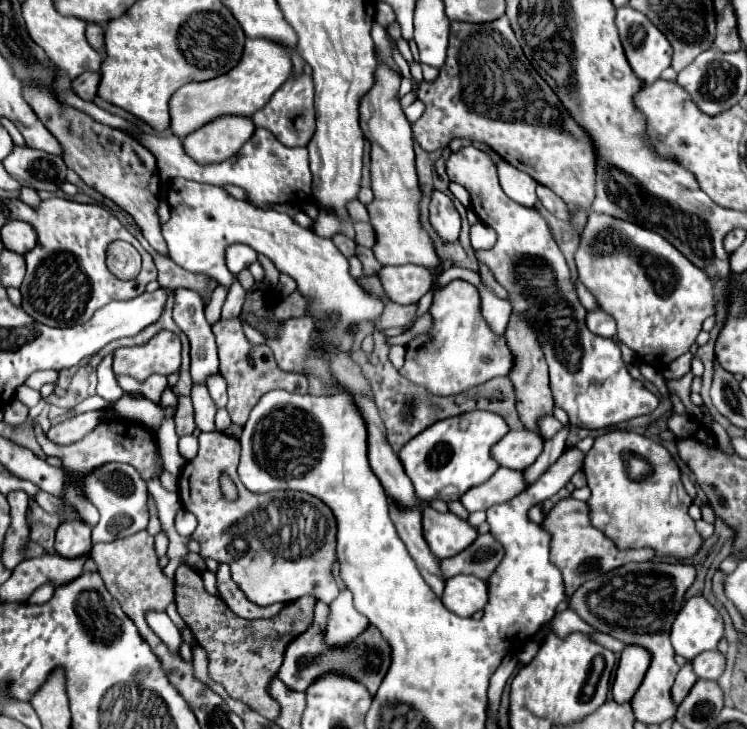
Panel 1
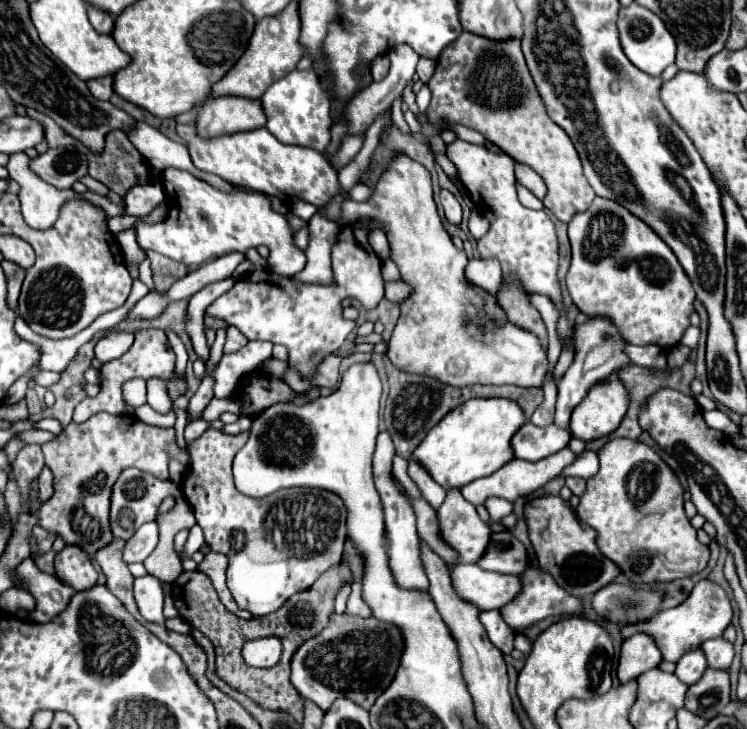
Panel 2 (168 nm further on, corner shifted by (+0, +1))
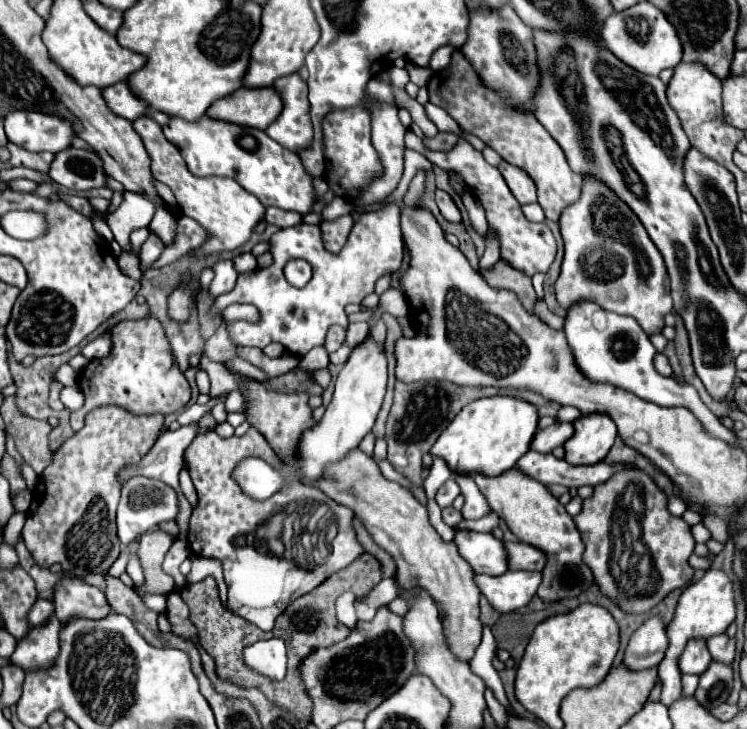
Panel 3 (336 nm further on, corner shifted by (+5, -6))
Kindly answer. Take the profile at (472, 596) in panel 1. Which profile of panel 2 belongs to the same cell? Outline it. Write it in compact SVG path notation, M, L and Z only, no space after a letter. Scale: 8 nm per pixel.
M457 565L451 573L453 585L465 601L487 609L501 609L521 593L519 575L503 575L495 571L485 571L479 565Z

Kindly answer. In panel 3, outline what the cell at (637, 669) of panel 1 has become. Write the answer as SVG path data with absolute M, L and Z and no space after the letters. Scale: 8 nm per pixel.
M650 618L632 634L624 652L624 666L638 672L656 668L664 658L666 646L666 624L660 618Z

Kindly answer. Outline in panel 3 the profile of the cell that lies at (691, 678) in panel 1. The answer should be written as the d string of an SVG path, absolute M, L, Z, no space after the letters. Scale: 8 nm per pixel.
M690 640L684 654L678 660L678 668L682 674L702 674L708 670L712 658L704 640Z

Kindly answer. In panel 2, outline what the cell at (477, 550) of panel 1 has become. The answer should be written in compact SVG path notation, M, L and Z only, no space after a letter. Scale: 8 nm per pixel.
M509 531L493 533L487 553L479 561L481 569L497 571L497 573L523 573L529 565L529 553L525 545L515 539Z

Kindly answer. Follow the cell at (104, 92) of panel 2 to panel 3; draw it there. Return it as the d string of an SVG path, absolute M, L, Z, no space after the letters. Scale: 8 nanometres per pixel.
M126 82L112 84L112 88L104 88L104 90L102 90L102 96L104 96L104 102L108 104L108 108L110 108L112 112L116 112L118 116L128 118L128 120L132 120L132 122L134 122L136 118L140 118L140 116L146 112L146 108L148 108L140 98L136 98L136 96L130 92L130 88L128 88Z

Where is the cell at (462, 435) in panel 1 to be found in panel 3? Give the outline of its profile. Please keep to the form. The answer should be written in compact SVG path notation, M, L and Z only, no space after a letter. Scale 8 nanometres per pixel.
M512 396L480 398L460 410L460 414L438 436L430 454L442 458L452 476L500 476L514 468L518 458L528 452L528 444L536 430L538 412L532 404Z

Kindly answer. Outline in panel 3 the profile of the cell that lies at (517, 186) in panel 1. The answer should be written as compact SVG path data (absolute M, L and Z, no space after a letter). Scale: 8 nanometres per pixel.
M526 204L526 206L522 206L522 212L532 222L544 222L544 212L542 212L540 204Z

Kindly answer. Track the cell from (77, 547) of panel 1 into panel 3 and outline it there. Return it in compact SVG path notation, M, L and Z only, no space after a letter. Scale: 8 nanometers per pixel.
M64 574L64 578L54 588L54 606L56 616L64 624L70 616L82 618L104 618L110 614L110 606L104 598L104 592L96 586L90 586L84 578Z

